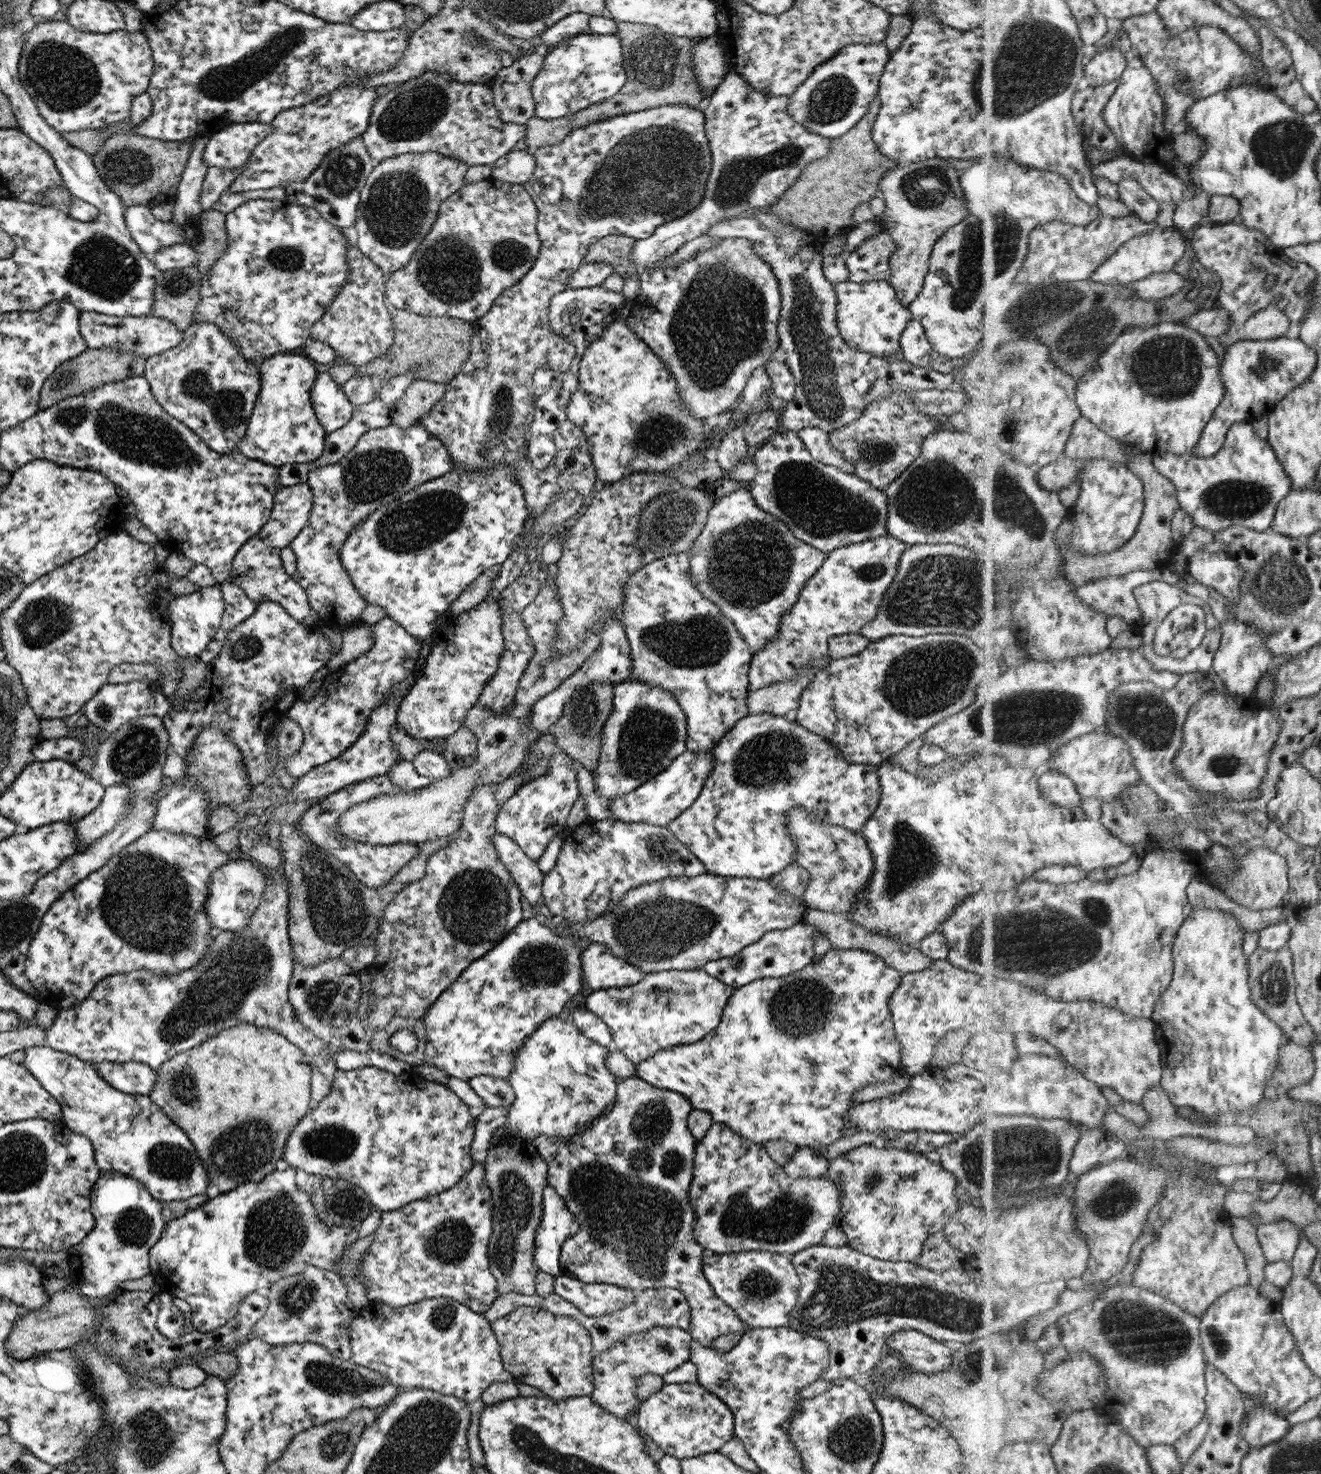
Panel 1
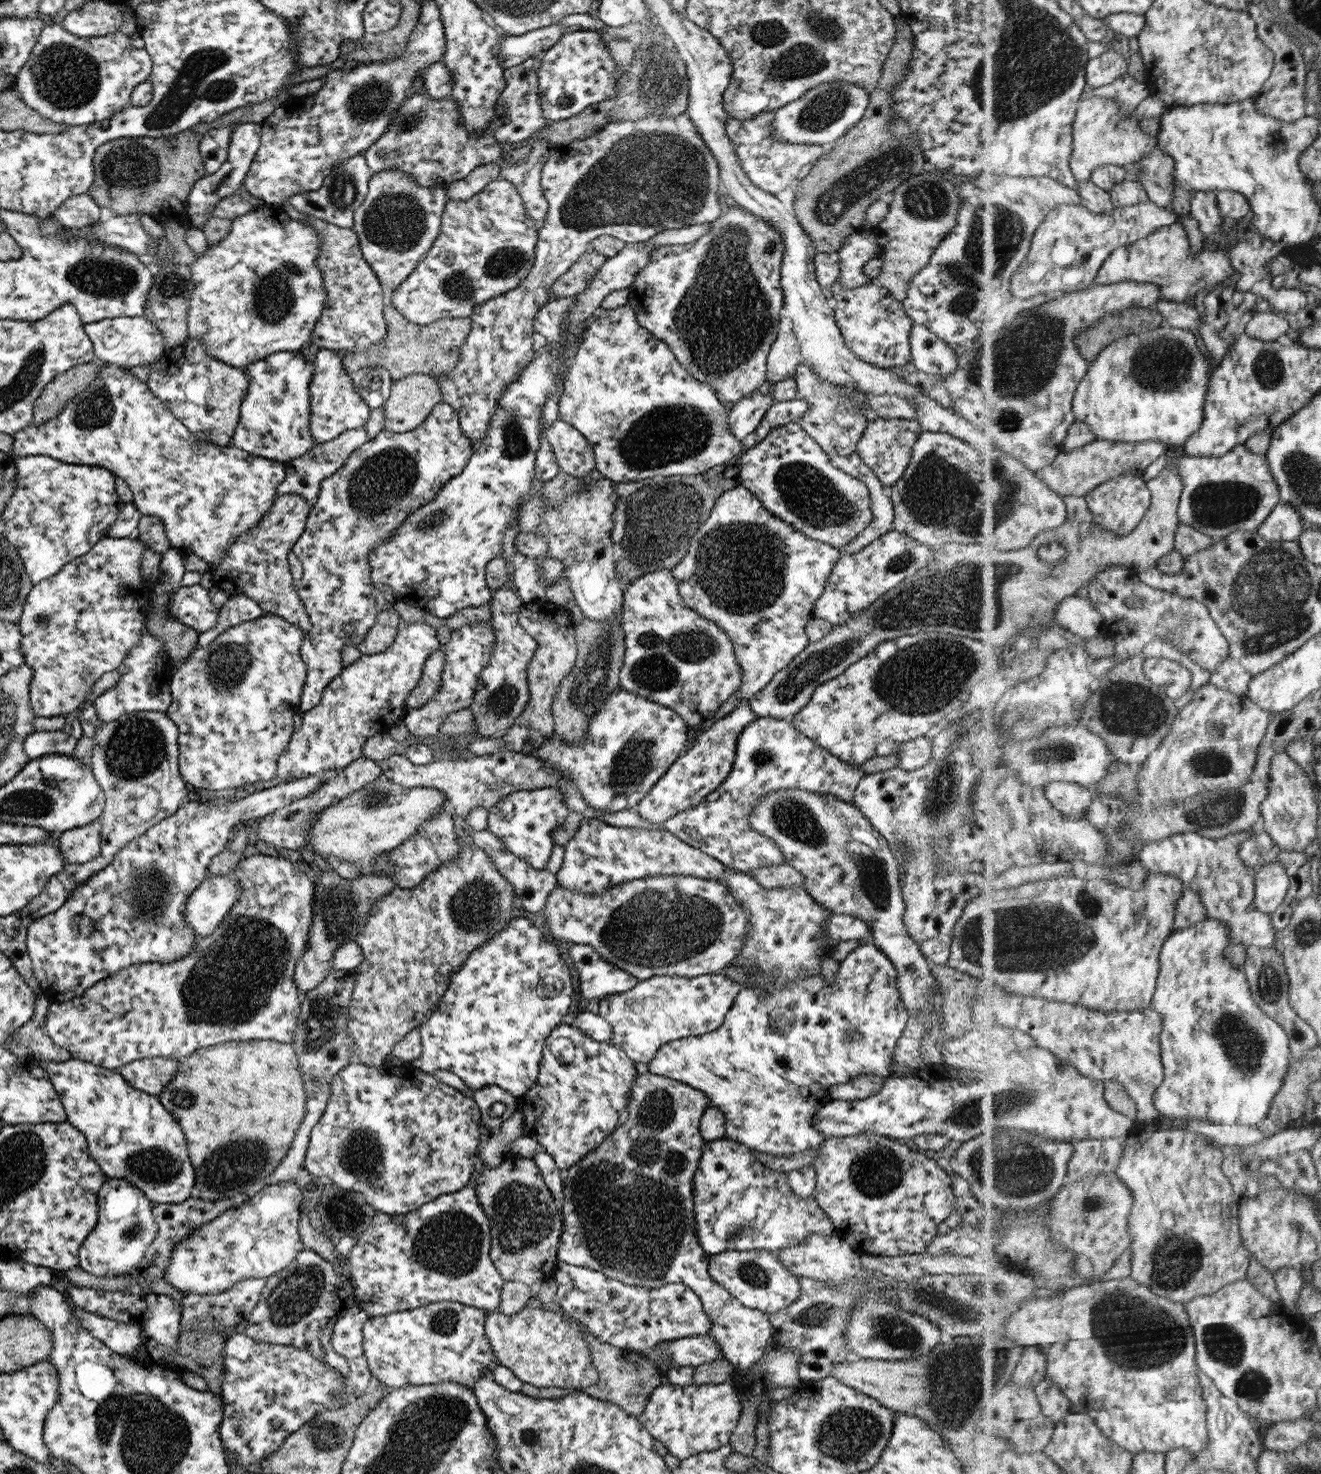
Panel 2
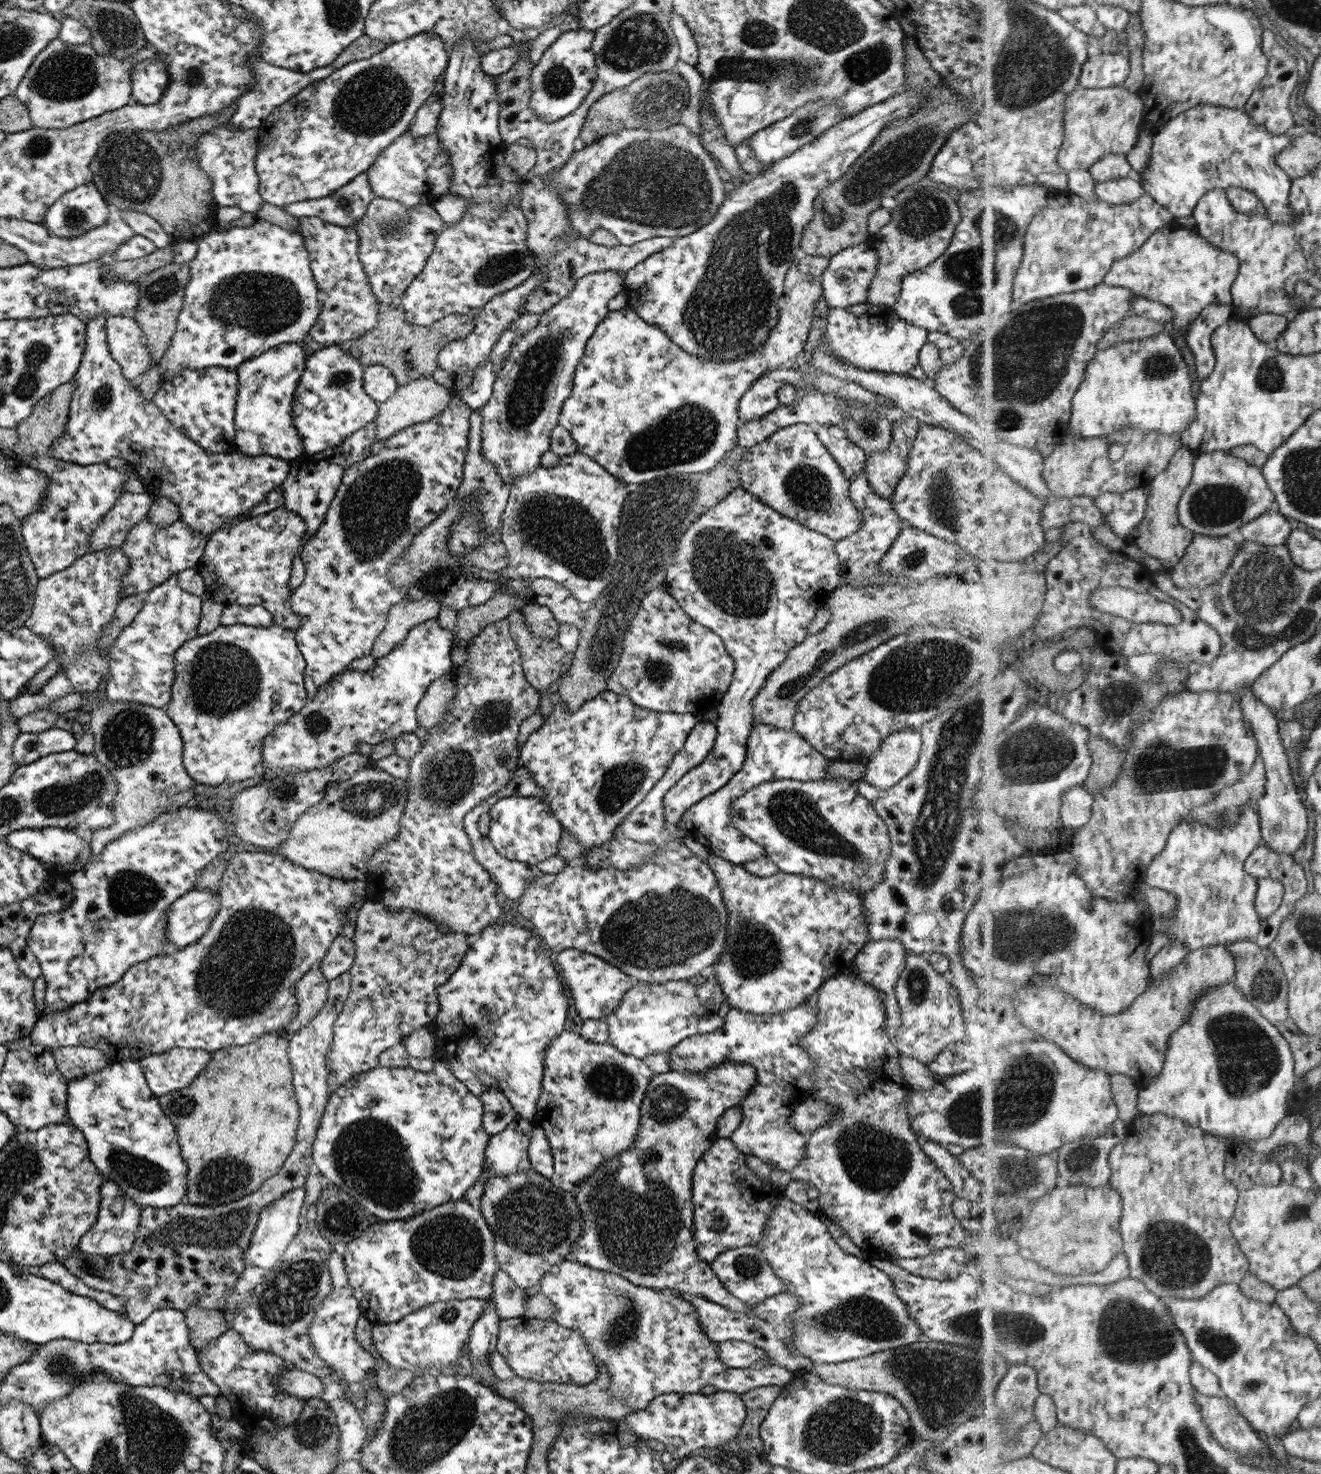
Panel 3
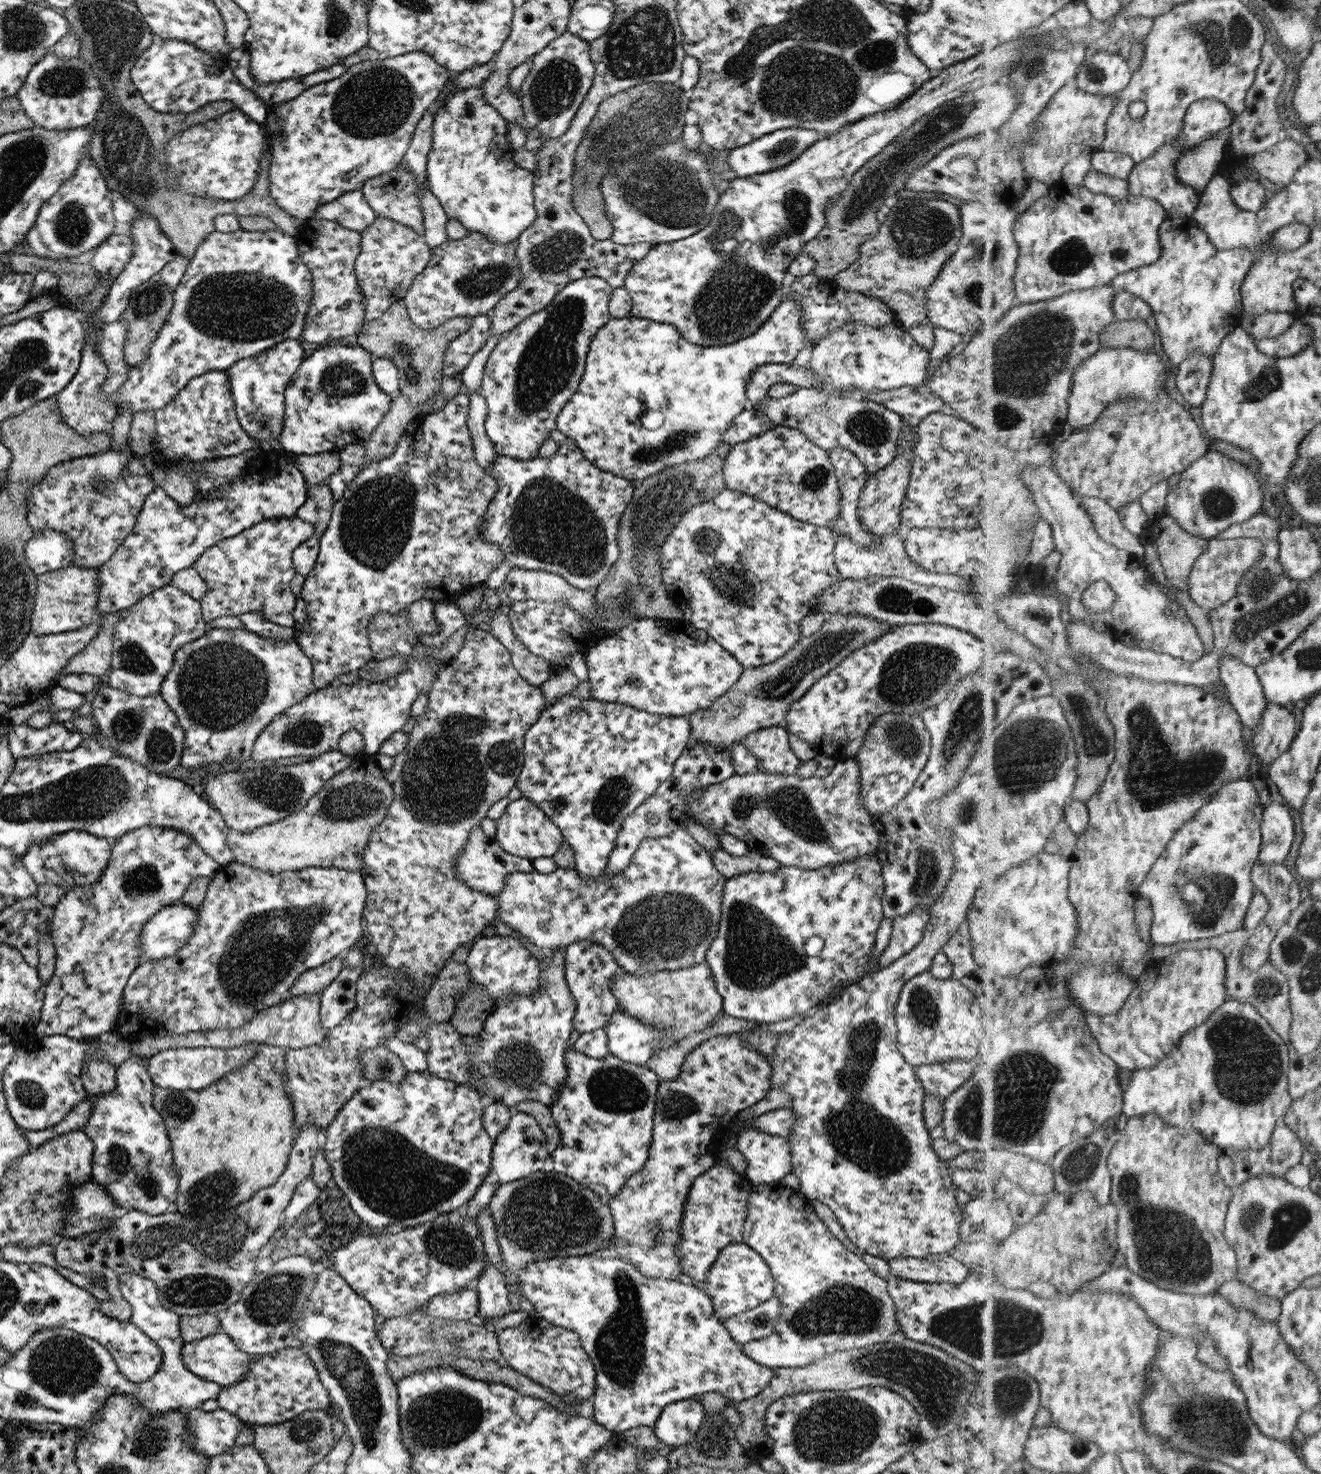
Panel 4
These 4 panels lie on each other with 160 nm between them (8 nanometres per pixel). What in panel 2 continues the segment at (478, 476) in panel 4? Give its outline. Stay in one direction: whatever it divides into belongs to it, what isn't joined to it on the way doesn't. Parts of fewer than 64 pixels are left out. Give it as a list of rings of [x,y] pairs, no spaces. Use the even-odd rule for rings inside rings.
[[[445,402],[438,403],[431,409],[431,412],[423,419],[423,422],[407,430],[407,432],[389,432],[384,428],[380,430],[372,439],[364,442],[359,448],[356,448],[343,463],[343,466],[339,470],[335,471],[331,476],[323,479],[319,483],[319,492],[317,493],[315,502],[310,505],[310,509],[306,518],[305,528],[299,539],[291,547],[292,553],[300,560],[302,575],[300,579],[295,582],[294,587],[296,588],[299,598],[302,600],[305,612],[308,614],[309,620],[311,621],[311,628],[305,631],[305,636],[301,641],[300,655],[301,660],[304,662],[306,668],[306,675],[304,678],[303,688],[300,694],[298,710],[304,713],[306,710],[313,708],[319,701],[323,692],[323,689],[335,678],[344,667],[341,664],[341,648],[344,644],[352,645],[361,642],[363,635],[371,628],[371,625],[375,622],[375,617],[378,612],[384,610],[384,606],[387,601],[384,599],[381,590],[376,590],[375,586],[369,582],[369,567],[368,567],[368,552],[374,549],[377,545],[385,542],[391,534],[393,534],[394,528],[402,523],[402,520],[411,512],[414,511],[419,505],[425,504],[427,501],[434,499],[435,493],[454,476],[457,476],[461,469],[465,466],[468,461],[470,454],[473,452],[475,446],[472,445],[470,440],[461,434],[460,426],[458,425],[458,418],[455,410],[451,408],[449,404]]]

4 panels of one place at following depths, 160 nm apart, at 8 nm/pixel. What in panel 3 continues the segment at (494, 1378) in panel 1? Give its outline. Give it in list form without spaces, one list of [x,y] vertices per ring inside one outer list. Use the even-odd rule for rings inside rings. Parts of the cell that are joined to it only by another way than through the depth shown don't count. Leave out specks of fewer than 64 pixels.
[[[473,1298],[431,1303],[395,1322],[373,1324],[371,1340],[385,1365],[395,1370],[410,1370],[415,1377],[433,1372],[449,1373],[445,1370],[462,1364],[459,1353],[468,1342],[473,1323],[485,1309],[485,1301]]]

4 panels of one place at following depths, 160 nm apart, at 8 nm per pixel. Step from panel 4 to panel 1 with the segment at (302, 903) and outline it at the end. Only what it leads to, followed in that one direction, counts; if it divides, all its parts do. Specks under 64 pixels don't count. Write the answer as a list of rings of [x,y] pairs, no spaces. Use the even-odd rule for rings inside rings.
[[[264,869],[263,878],[265,878],[266,889],[263,891],[263,896],[259,901],[259,906],[251,915],[248,928],[246,928],[246,930],[242,930],[241,932],[229,932],[228,930],[216,932],[205,956],[193,968],[184,970],[179,974],[155,974],[148,970],[135,970],[128,972],[127,974],[115,974],[102,978],[91,989],[87,998],[84,998],[79,1004],[70,1006],[69,1008],[57,1009],[57,1014],[55,1014],[53,1023],[51,1023],[50,1027],[44,1032],[46,1045],[54,1048],[55,1050],[75,1056],[75,1058],[78,1058],[79,1060],[87,1061],[88,1063],[98,1063],[102,1060],[111,1062],[133,1061],[136,1063],[146,1064],[151,1068],[151,1070],[157,1071],[158,1068],[174,1054],[201,1044],[216,1032],[225,1030],[226,1028],[231,1028],[231,1026],[235,1026],[239,1023],[267,1027],[278,1032],[281,1036],[291,1036],[293,1040],[297,1040],[299,1033],[305,1032],[306,1028],[296,1020],[296,1015],[293,1011],[292,1005],[289,1004],[289,1001],[287,1000],[287,985],[289,984],[289,979],[292,973],[293,958],[289,937],[288,934],[286,934],[288,892],[285,887],[287,887],[287,881],[285,881],[285,886],[281,886],[281,882],[275,882],[271,874],[268,874],[268,869]]]

